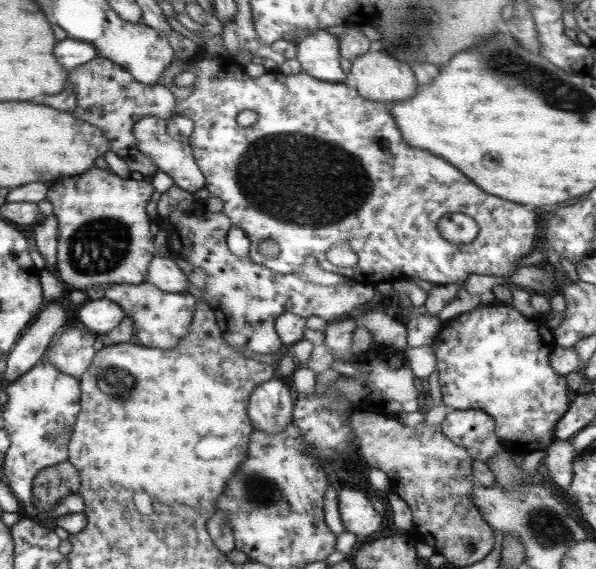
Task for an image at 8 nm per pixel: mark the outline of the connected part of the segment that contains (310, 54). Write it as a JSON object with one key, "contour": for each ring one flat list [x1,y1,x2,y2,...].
{"contour":[[315,29,301,36,301,42,296,47,295,58,301,71,320,81,343,82,345,74,339,67,337,35,329,34,324,29]]}

